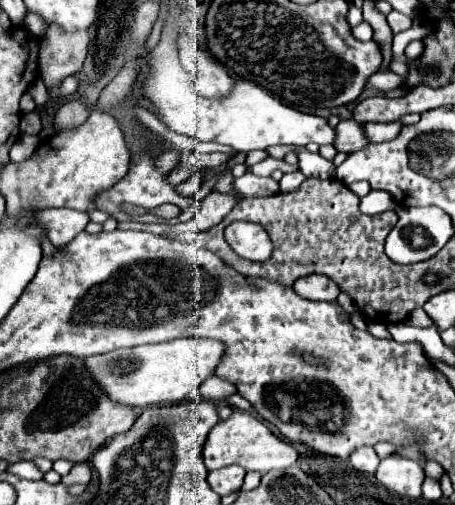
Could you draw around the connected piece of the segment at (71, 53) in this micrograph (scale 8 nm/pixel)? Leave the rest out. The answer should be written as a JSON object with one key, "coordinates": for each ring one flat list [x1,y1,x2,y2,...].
{"coordinates":[[50,25,40,43,38,73,48,89,56,89,64,77,80,71,88,51,88,31,68,33]]}

